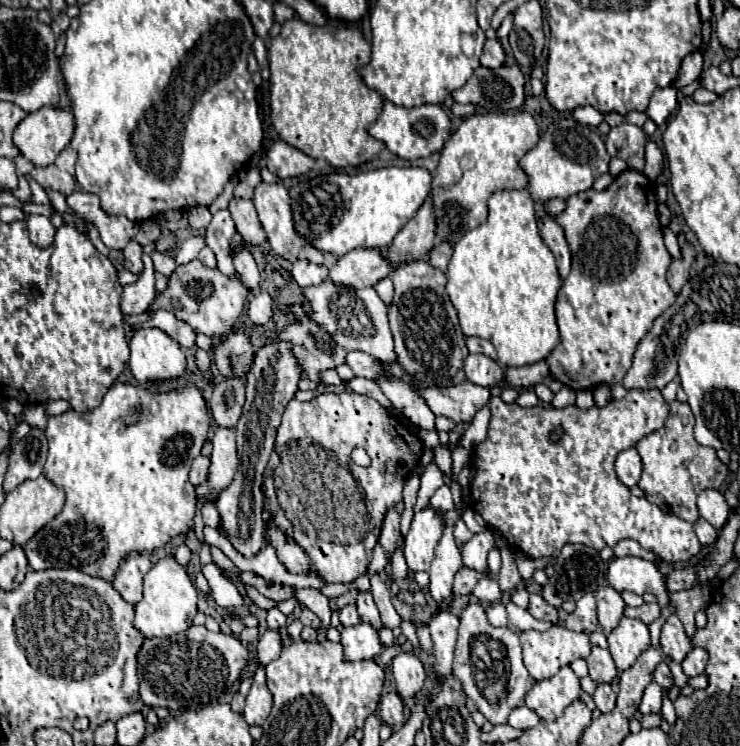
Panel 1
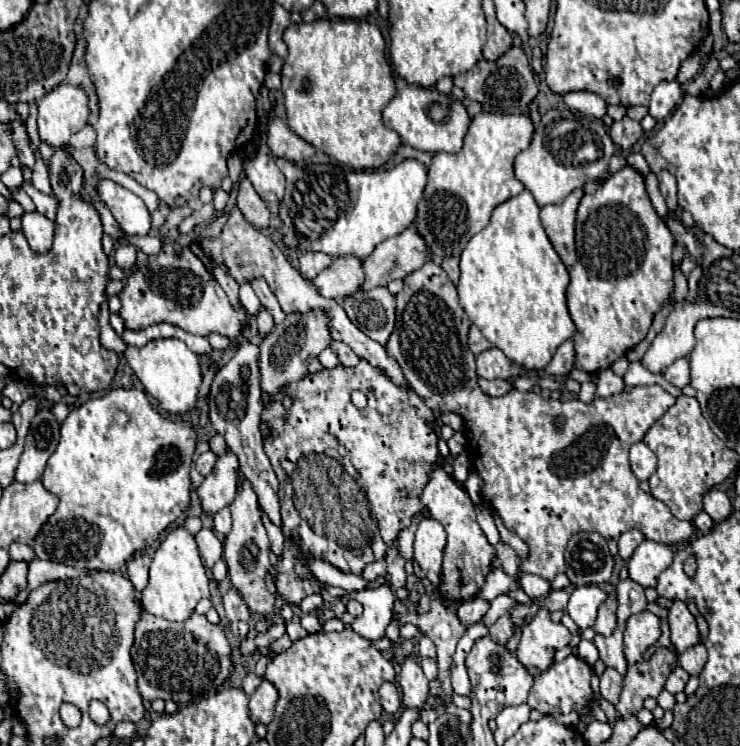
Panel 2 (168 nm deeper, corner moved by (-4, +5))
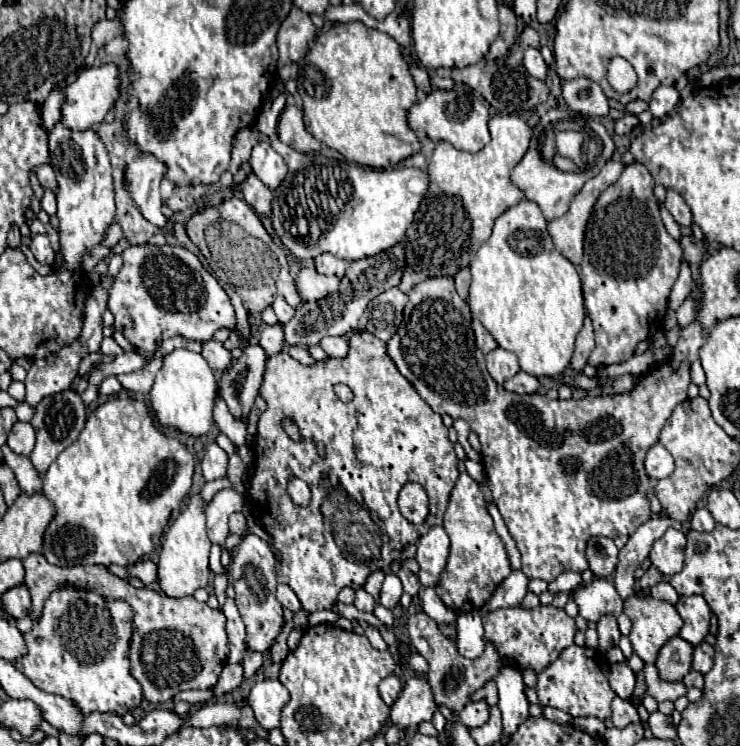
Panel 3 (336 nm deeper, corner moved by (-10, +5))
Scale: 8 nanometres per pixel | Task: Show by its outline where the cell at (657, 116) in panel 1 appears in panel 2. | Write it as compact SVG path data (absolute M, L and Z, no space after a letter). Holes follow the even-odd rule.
M662 81L658 83L658 87L652 91L652 99L650 99L650 115L658 121L666 119L674 107L682 101L682 89L678 81Z

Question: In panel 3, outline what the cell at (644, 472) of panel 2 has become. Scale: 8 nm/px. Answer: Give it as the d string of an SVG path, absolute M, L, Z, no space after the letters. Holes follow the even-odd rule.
M656 443L648 451L644 465L646 465L646 473L650 479L664 479L664 477L672 475L672 471L674 471L674 459L672 459L670 451L660 443Z

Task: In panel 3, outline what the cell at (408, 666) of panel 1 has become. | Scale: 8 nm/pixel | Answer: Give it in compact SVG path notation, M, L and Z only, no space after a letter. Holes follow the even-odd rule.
M416 675L406 681L396 703L390 707L390 721L398 729L416 729L422 721L432 721L436 711L434 695L424 677Z

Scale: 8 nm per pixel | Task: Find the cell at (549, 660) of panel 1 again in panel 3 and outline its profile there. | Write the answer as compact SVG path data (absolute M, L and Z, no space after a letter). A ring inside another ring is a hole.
M520 605L502 607L496 611L488 611L482 615L486 639L500 651L502 659L514 661L516 667L522 671L532 669L540 673L548 663L552 663L562 649L574 643L576 623L572 617L566 615L564 609L552 605L538 605L534 609L524 609Z

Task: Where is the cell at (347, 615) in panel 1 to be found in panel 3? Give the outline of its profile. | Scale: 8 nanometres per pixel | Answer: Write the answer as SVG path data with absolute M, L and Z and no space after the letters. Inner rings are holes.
M360 587L360 589L356 591L356 601L354 601L354 605L356 605L356 609L360 609L360 611L372 613L374 607L376 607L376 601L374 601L374 597L372 597L370 593L366 593L366 591Z

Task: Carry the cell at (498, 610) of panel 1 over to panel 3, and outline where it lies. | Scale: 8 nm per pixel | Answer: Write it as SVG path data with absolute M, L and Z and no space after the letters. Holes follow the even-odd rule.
M468 611L464 615L458 615L456 621L456 645L462 657L476 659L484 653L488 639L482 629L482 619L476 611Z

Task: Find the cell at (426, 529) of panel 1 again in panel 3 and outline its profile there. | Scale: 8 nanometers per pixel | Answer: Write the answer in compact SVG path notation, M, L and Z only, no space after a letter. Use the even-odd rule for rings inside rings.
M432 527L416 543L416 561L420 565L418 579L424 587L434 587L448 561L448 535L442 527Z

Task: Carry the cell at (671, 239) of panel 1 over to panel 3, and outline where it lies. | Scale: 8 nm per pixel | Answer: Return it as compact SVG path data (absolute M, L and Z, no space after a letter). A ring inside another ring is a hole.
M682 261L682 265L680 265L680 277L678 277L678 281L672 287L668 307L672 311L676 311L684 303L684 299L690 295L692 287L694 287L694 281L692 281L692 275L690 275L690 267L688 267L686 261Z

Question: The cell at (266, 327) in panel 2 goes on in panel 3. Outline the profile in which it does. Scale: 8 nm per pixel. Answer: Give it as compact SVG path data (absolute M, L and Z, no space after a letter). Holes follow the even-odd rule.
M266 325L262 331L260 331L260 347L264 349L266 357L272 357L272 355L278 355L284 347L284 333L282 333L282 325Z

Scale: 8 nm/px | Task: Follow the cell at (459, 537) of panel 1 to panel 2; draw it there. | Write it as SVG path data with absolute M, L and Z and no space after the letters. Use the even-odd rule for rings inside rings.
M442 463L434 465L434 471L430 471L430 479L422 491L422 505L428 509L430 517L442 523L442 527L448 533L448 545L444 553L444 567L442 567L442 585L440 593L444 597L450 597L454 601L468 601L474 599L480 591L484 577L490 571L490 561L494 557L494 547L486 541L478 521L474 505L466 493L464 487L460 487L446 471Z

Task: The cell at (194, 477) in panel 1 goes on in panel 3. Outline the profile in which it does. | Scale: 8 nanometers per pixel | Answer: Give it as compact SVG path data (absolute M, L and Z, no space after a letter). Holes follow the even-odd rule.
M210 443L204 457L202 457L202 473L206 481L214 481L218 477L226 477L228 469L228 455L216 443Z

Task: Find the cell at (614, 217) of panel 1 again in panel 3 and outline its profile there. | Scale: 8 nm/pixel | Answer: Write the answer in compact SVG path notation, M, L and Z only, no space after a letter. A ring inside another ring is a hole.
M642 163L626 165L620 179L598 197L586 227L584 261L580 265L580 277L582 277L586 313L592 319L596 333L596 349L588 359L590 365L598 369L608 363L628 361L634 355L636 345L660 329L660 321L668 309L670 289L680 273L680 261L682 261L682 247L664 229L658 201L654 197L654 179L650 171Z

